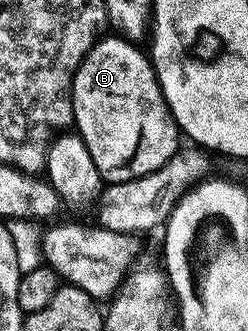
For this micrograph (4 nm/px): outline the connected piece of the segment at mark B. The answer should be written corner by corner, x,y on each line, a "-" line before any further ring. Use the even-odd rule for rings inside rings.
104,35
97,40
96,44
92,46
92,50
89,51
82,59
82,63
76,69
76,74
72,80
72,120
74,122
75,132
86,143
86,151
90,151
90,159
94,159
94,167
98,167
98,175
101,182
122,183
123,181
136,180
140,176
150,175
151,172
158,171
168,160
174,156
181,148
182,134
180,128
176,126
176,120
172,117
172,112
168,109
166,99
162,95
160,90
160,84
156,78
156,72
152,66
149,54
140,50
139,44
125,41
123,37
119,35

